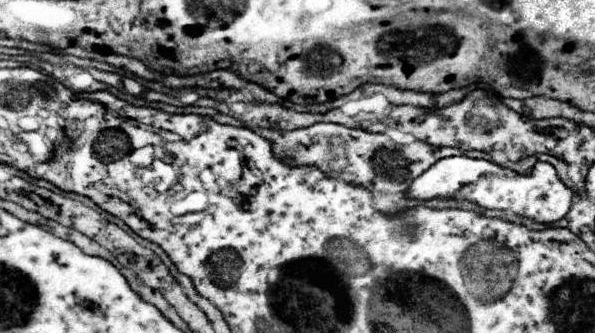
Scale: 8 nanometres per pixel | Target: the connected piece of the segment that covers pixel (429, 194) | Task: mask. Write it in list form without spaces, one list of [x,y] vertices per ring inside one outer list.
[[[445,157],[433,163],[423,175],[419,175],[411,187],[405,191],[407,199],[417,201],[429,201],[435,197],[449,197],[455,195],[463,185],[469,185],[469,201],[477,203],[481,209],[499,209],[499,211],[511,211],[519,217],[525,217],[529,221],[551,225],[565,217],[571,205],[571,189],[567,189],[561,179],[557,177],[557,171],[549,163],[537,163],[531,175],[517,175],[511,169],[499,167],[485,159],[471,159],[471,157]]]

